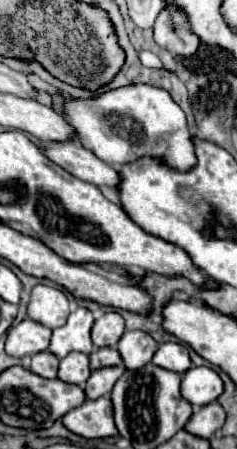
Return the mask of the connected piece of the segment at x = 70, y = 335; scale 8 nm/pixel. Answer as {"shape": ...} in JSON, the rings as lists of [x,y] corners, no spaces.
{"shape":[[[76,308],[68,322],[52,332],[50,340],[50,352],[58,358],[64,358],[70,352],[84,352],[90,354],[94,350],[94,344],[90,340],[90,330],[94,324],[94,316],[88,308]]]}

